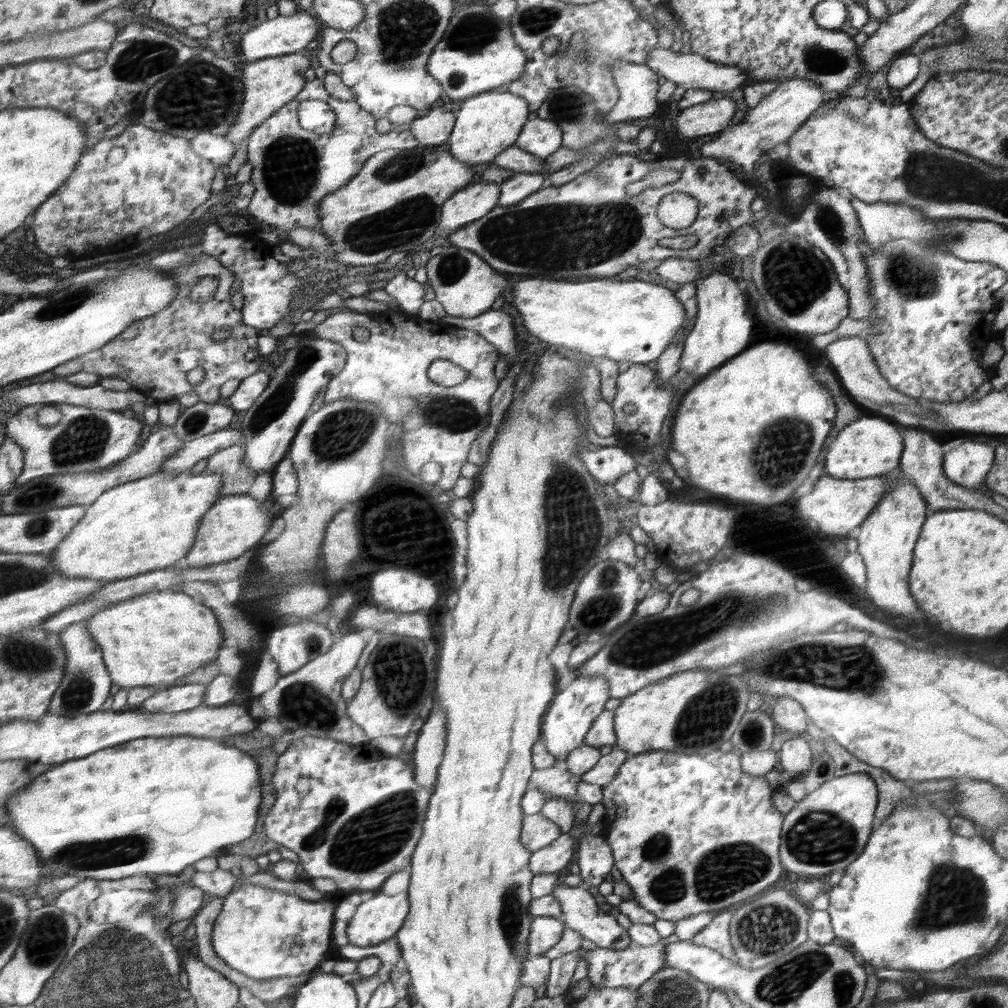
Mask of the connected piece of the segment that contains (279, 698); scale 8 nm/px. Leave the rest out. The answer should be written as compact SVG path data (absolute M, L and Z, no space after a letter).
M373 628L351 630L328 652L310 660L298 671L282 675L270 690L257 697L265 718L276 718L289 731L306 730L310 736L328 737L356 746L367 745L365 731L350 720L348 702L342 698L341 688L375 632Z

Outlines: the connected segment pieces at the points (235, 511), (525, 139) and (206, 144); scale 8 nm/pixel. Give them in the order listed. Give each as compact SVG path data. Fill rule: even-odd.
M246 493L222 498L202 519L197 534L197 543L190 551L185 563L196 568L222 564L237 559L246 551L252 549L268 532L274 518L270 503L265 502L263 509L259 505Z
M536 117L525 123L515 145L538 158L546 159L564 145L564 131L553 121Z
M203 132L192 140L194 150L199 156L213 163L229 164L236 154L236 145L226 136Z

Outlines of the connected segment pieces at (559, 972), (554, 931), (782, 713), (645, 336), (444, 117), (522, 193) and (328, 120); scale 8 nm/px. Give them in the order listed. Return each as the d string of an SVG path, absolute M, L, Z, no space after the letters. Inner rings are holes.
M578 948L574 952L568 952L560 958L554 958L550 961L549 980L547 982L546 996L550 999L565 995L570 986L570 982L576 972L577 964L581 959L581 954L587 951L584 948Z
M538 916L533 920L533 930L529 935L530 952L543 955L562 938L564 922L560 919Z
M781 696L773 702L773 712L771 719L775 722L779 731L788 730L790 734L808 735L807 723L809 721L807 713L802 705L793 698Z
M600 278L600 280L583 280L570 281L564 280L550 280L550 279L526 279L522 282L514 284L511 290L514 298L510 300L512 304L512 311L516 316L522 317L522 324L527 328L528 332L543 342L547 342L550 346L556 349L562 349L568 352L584 353L587 357L593 359L609 359L612 361L631 362L632 365L644 365L654 363L660 357L666 347L672 344L673 338L676 336L681 324L685 322L685 307L680 300L677 299L675 292L660 285L652 284L652 282L644 282L644 280L626 280L626 282L618 282L618 280L610 280L610 278Z
M443 107L430 109L430 112L425 116L418 117L410 123L410 131L417 137L424 146L439 146L449 139L452 132L456 116L452 111Z
M516 173L501 185L500 206L521 203L544 187L545 175L534 173Z
M306 100L306 104L300 102L298 116L300 116L302 129L318 136L328 136L328 138L333 138L332 132L340 124L337 120L337 114L324 100Z

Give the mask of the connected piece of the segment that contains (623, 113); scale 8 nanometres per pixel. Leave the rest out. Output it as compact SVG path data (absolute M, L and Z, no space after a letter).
M616 61L611 66L620 98L613 110L607 113L607 124L629 119L642 121L655 114L659 108L656 102L658 92L658 73L645 64L630 61Z

